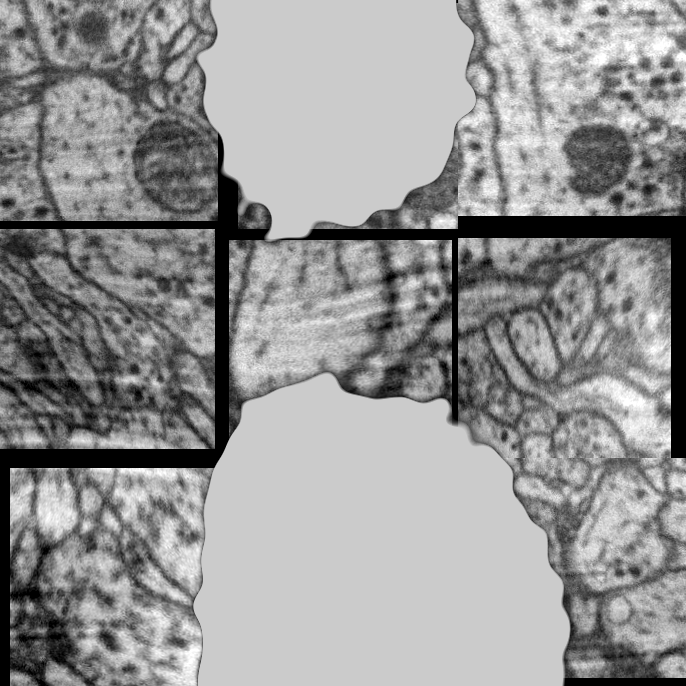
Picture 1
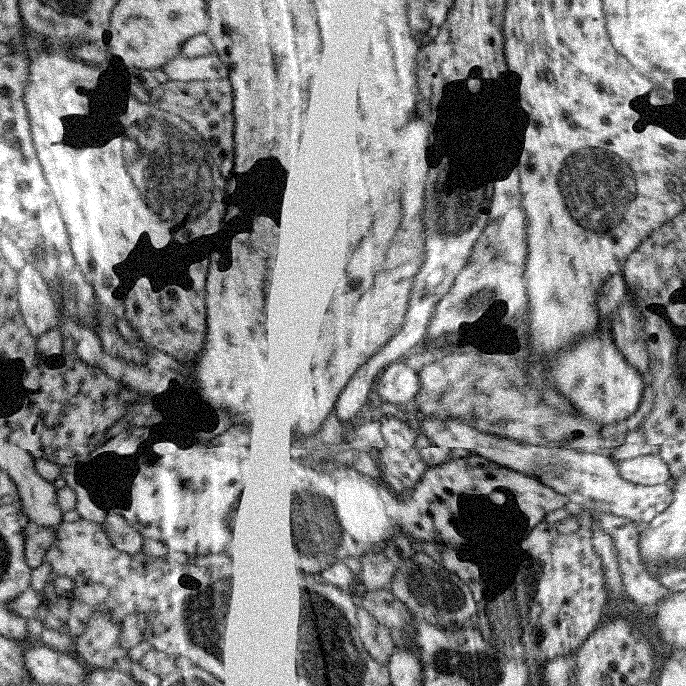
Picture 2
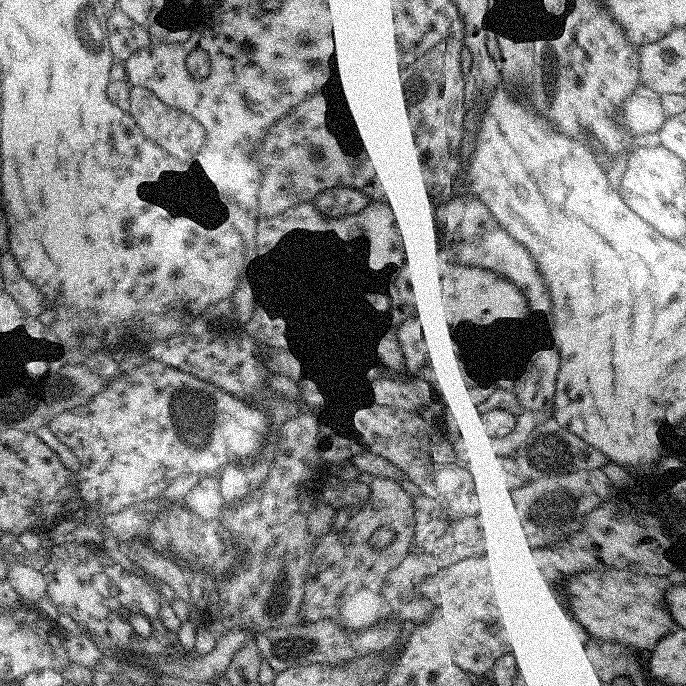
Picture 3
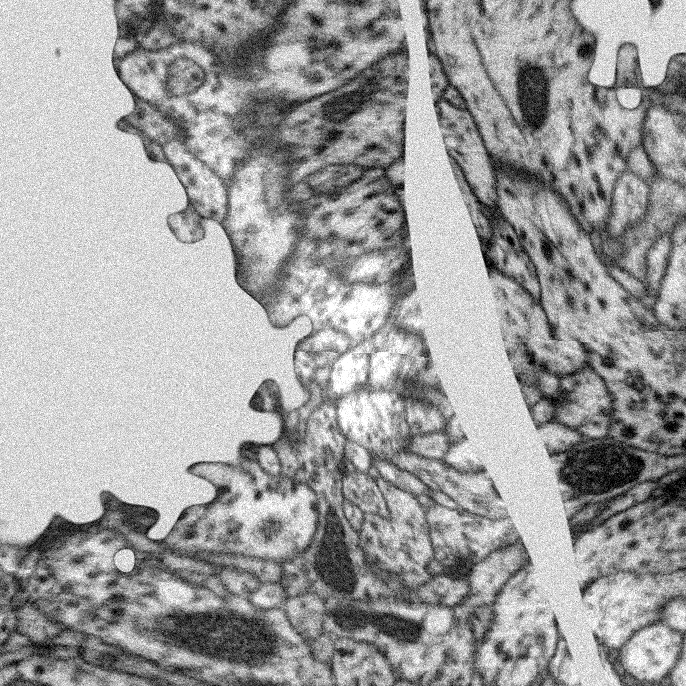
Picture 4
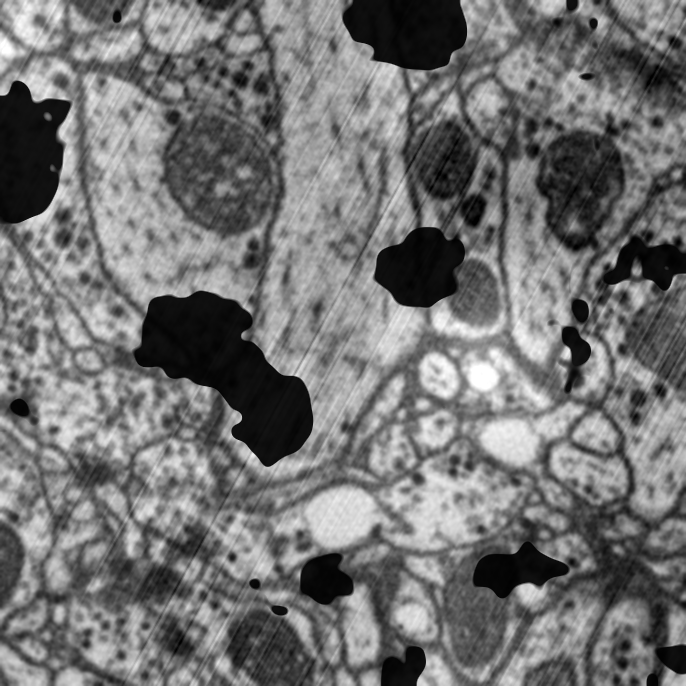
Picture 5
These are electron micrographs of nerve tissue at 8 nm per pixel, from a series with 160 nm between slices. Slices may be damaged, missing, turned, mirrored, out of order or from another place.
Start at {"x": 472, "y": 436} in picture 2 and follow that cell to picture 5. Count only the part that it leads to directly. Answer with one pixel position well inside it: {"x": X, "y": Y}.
{"x": 596, "y": 480}

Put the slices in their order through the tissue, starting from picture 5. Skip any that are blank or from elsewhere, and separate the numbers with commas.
5, 2, 1, 4, 3

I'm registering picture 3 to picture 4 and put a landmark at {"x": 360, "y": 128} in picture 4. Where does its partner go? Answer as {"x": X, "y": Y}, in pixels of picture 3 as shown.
{"x": 431, "y": 109}

